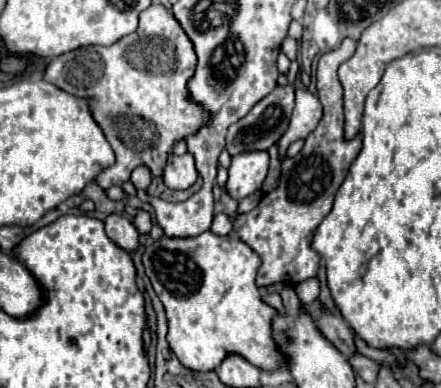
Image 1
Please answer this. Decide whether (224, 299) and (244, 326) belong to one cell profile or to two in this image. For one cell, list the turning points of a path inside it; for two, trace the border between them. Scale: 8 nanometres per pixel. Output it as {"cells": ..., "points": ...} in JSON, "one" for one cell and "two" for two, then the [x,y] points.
{"cells":"one","points":[[239,312]]}

